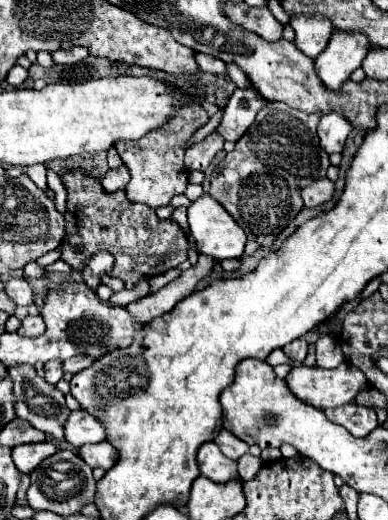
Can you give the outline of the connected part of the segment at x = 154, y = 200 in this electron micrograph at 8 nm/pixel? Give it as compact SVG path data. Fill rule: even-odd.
M179 94L173 106L173 116L159 128L147 132L139 140L117 140L115 148L121 156L123 164L131 172L131 182L127 184L125 192L131 202L141 202L151 208L167 206L175 194L183 194L187 186L189 172L183 166L183 152L187 148L187 140L193 136L193 132L207 124L209 116L199 100L193 100L193 96Z

